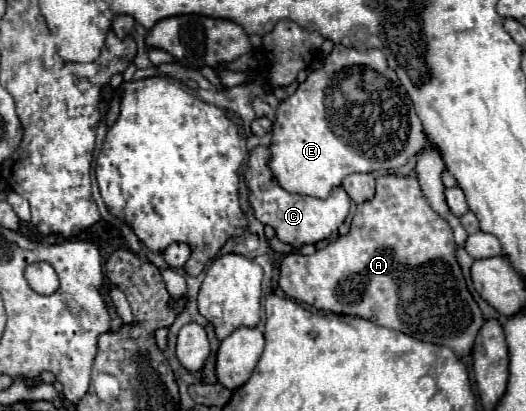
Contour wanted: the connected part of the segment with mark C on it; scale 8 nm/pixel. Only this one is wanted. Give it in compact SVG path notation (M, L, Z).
M256 147L250 153L248 167L244 173L246 185L250 189L250 205L256 213L256 219L264 225L274 227L276 237L284 243L290 243L296 249L306 243L318 243L318 241L328 239L348 217L348 209L350 209L348 193L342 187L336 187L324 201L310 197L310 195L288 193L278 185L276 177L268 169L268 161L270 161L268 147Z

